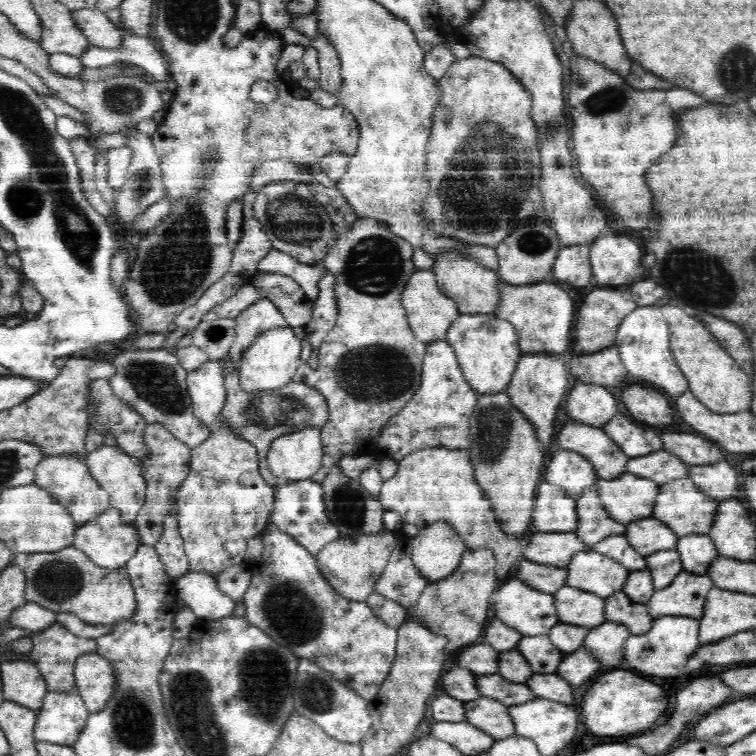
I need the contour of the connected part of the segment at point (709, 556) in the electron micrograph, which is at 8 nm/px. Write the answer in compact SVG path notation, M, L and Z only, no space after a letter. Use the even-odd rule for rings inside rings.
M708 533L688 534L679 538L676 549L680 553L684 571L704 575L711 568L712 562L720 557Z

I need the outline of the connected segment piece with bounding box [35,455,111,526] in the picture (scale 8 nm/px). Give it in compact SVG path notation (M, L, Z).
M72 455L43 457L35 468L35 483L46 489L70 513L76 525L84 525L96 519L104 510L110 508L109 494L97 484L89 473L87 461L73 458Z

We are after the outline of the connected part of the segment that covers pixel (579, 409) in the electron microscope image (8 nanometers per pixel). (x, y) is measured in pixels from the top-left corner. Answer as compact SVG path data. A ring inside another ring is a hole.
M581 383L574 385L568 398L566 398L565 416L570 416L574 422L594 427L604 427L618 412L618 400L612 392L608 392L602 386L592 386L592 384Z

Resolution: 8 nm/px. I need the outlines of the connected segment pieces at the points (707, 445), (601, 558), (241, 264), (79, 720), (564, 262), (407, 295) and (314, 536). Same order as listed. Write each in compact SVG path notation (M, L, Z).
M670 432L662 436L664 451L678 456L684 463L691 466L704 466L704 464L716 464L724 460L724 454L720 448L714 446L714 442L704 440L698 433Z
M594 550L575 554L566 572L566 585L592 591L600 597L622 591L630 577L630 571L620 561Z
M249 191L247 194L243 195L242 201L240 202L240 205L243 207L243 234L242 238L240 238L240 242L236 244L234 252L232 252L232 262L230 268L228 268L228 272L224 274L218 282L212 284L208 290L205 290L196 304L188 307L176 317L173 327L182 326L182 328L187 329L187 333L183 335L177 344L175 344L174 350L191 345L192 333L199 325L202 316L209 310L212 310L213 306L228 300L233 294L236 294L237 290L240 290L241 286L251 284L253 276L258 272L258 263L262 260L262 257L266 256L266 254L273 249L271 242L265 235L264 229L262 229L262 224L254 217L252 204L254 204L256 196L257 194L255 192Z
M48 691L43 698L42 708L37 710L34 738L37 741L50 742L54 745L72 746L78 740L91 713L84 704L83 698L76 691L68 693Z
M588 242L584 245L562 246L552 268L554 280L586 288L590 280L594 280L590 268L590 248Z
M414 270L408 285L404 288L403 298L400 300L406 309L407 319L415 337L426 344L445 340L448 328L459 318L456 300L444 294L436 283L436 275L432 270Z
M310 479L295 481L275 490L275 503L270 522L274 523L280 531L291 534L296 542L306 547L313 555L330 542L342 537L342 532L331 522L327 514L322 483Z

